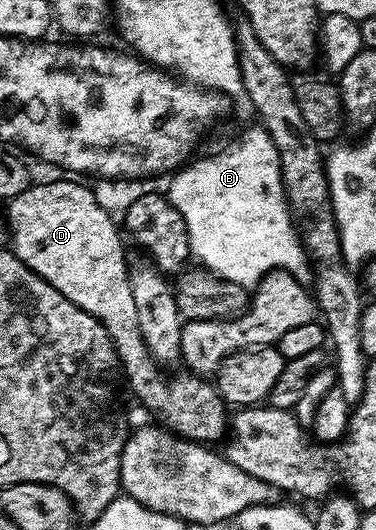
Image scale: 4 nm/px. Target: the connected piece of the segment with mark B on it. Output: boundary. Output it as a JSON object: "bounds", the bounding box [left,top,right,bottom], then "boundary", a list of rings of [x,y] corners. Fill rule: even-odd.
{"bounds":[166,124,310,288],"boundary":[[[253,124],[229,150],[212,154],[209,158],[199,158],[175,171],[170,178],[172,183],[166,189],[168,201],[186,222],[191,257],[195,261],[197,258],[203,269],[245,288],[255,287],[273,272],[303,275],[304,265],[310,262],[310,258],[300,241],[296,223],[292,221],[284,181],[280,179],[278,148],[274,148],[268,133]]]}

